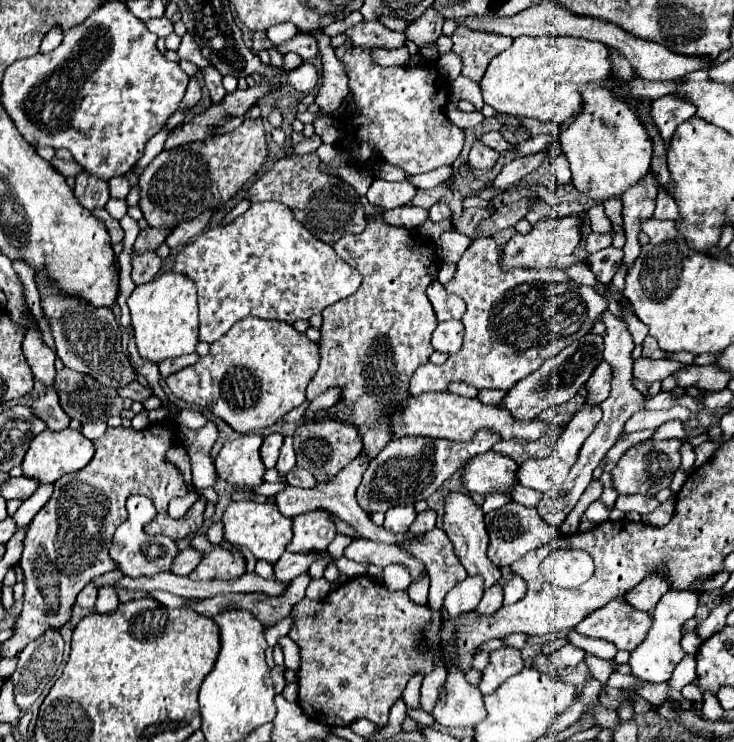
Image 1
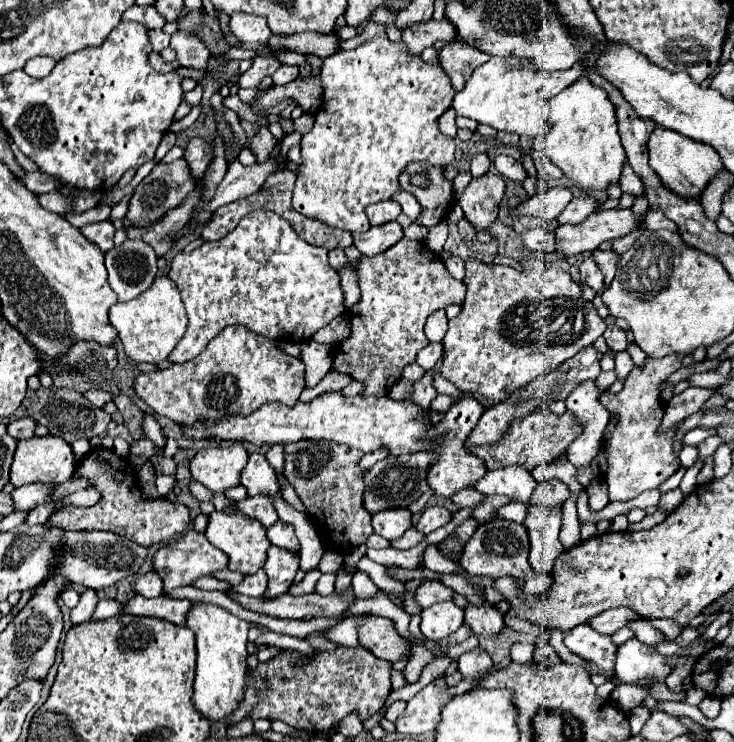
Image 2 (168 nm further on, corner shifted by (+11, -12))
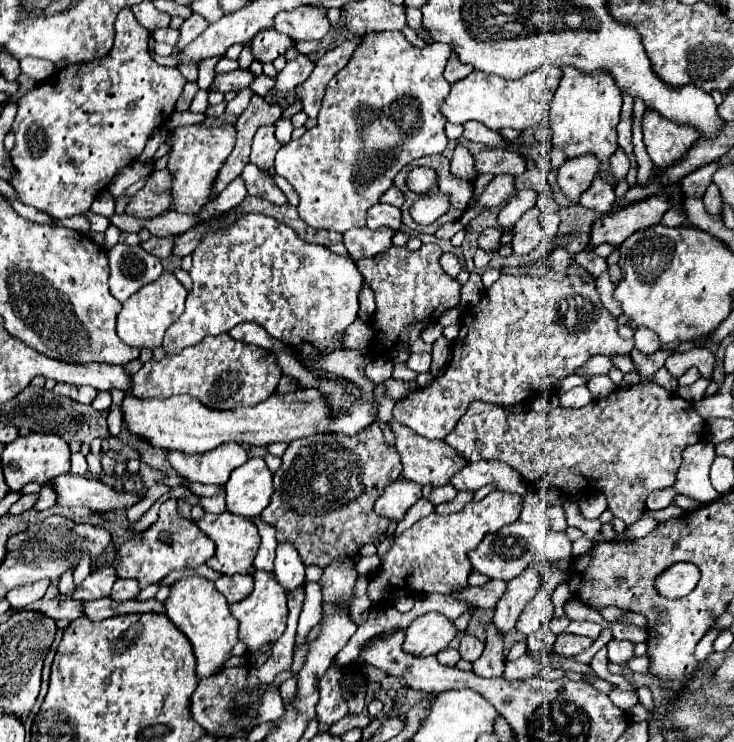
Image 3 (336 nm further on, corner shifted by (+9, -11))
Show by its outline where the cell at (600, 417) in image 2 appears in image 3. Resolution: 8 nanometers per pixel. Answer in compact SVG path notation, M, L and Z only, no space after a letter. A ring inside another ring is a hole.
M583 385L583 387L575 387L563 395L559 395L559 405L561 407L585 407L587 403L591 403L591 391Z

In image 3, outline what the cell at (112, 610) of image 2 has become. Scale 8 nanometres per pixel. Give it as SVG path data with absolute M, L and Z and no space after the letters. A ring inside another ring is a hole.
M39 599L33 601L25 607L13 607L11 611L39 611L41 615L49 615L51 619L67 619L73 621L77 617L83 615L83 601L75 601L75 599L63 599L63 601L55 601L55 599Z

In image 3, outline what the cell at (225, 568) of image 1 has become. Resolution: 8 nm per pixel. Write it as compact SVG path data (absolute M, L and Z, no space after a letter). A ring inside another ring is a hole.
M167 499L161 505L159 519L151 527L147 527L145 533L137 533L129 541L125 541L121 545L121 549L117 551L117 559L115 559L117 577L119 579L137 579L139 587L147 587L147 585L159 583L167 573L171 573L175 569L199 567L213 555L215 555L213 541L203 531L199 531L199 527L193 521L185 519L177 511L175 499Z

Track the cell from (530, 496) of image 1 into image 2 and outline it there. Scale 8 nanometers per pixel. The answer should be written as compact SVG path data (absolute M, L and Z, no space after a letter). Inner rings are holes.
M465 488L461 492L457 492L451 500L455 504L459 504L461 508L477 508L483 502L485 496L481 496L481 492L477 492L475 488Z

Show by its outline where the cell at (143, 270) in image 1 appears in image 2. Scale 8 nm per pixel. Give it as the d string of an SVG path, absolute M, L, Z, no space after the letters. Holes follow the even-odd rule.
M125 240L121 248L105 254L109 284L119 296L119 302L137 298L157 274L157 256L153 248L141 240Z

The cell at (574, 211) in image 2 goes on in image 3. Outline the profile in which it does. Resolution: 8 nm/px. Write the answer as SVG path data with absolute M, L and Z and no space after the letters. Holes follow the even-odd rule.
M595 179L591 187L581 195L579 203L587 209L595 209L597 213L607 213L611 211L615 203L615 191L613 185L607 183L605 179Z

